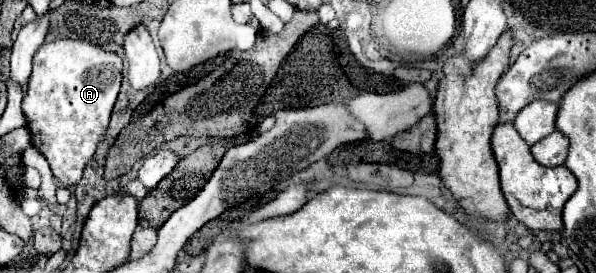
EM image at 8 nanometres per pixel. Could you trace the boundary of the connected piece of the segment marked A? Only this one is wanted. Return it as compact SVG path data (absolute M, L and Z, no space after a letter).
M61 38L51 44L43 44L33 56L33 74L29 78L27 94L23 98L23 112L27 118L27 128L31 132L31 144L47 158L53 176L65 186L75 186L87 162L93 158L97 144L107 132L111 110L115 106L119 84L121 84L121 58L113 52L105 52L85 40Z

